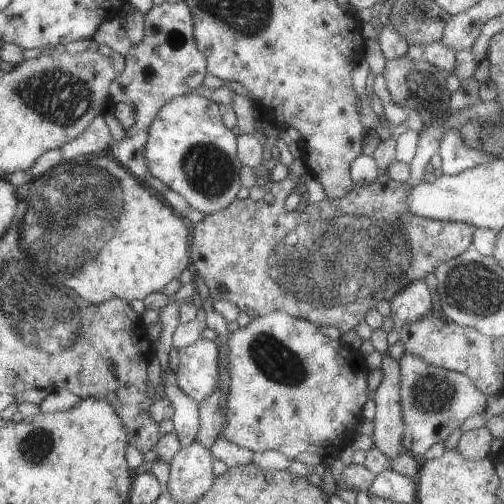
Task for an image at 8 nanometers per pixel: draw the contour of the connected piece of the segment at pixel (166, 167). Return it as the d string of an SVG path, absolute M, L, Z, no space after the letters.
M196 92L175 96L156 114L145 146L150 172L192 207L212 214L228 206L240 191L243 164L237 155L237 137L224 126L223 106Z

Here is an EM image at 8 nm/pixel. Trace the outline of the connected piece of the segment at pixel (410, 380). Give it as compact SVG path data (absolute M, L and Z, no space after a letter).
M408 352L402 355L399 367L400 406L406 424L402 444L411 456L422 460L432 445L443 443L468 416L484 413L488 397L465 374L426 364Z

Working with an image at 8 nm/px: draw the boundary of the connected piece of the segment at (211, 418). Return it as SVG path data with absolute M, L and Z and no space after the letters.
M216 384L216 390L212 394L208 394L208 398L204 398L204 402L198 402L198 410L200 415L199 431L197 440L211 449L216 442L218 435L222 432L224 419L221 412L222 389L220 384Z

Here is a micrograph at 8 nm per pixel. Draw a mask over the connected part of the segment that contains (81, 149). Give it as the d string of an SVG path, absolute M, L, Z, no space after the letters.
M98 115L86 130L61 146L62 154L67 162L73 162L91 155L102 155L108 152L113 142L110 128L106 124L103 115Z

